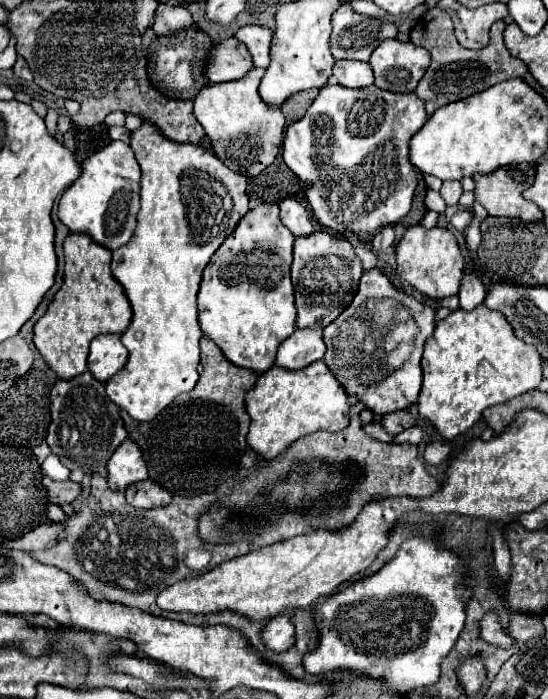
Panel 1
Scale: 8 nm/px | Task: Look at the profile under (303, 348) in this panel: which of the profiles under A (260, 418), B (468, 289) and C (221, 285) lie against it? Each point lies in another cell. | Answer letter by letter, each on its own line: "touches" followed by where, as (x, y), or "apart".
A: touches (297, 369)
B: apart
C: touches (280, 343)

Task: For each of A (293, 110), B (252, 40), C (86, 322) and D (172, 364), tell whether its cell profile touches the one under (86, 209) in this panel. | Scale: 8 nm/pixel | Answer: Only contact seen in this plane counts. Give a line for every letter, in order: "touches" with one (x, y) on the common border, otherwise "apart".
A: apart
B: apart
C: touches (92, 239)
D: touches (139, 197)

